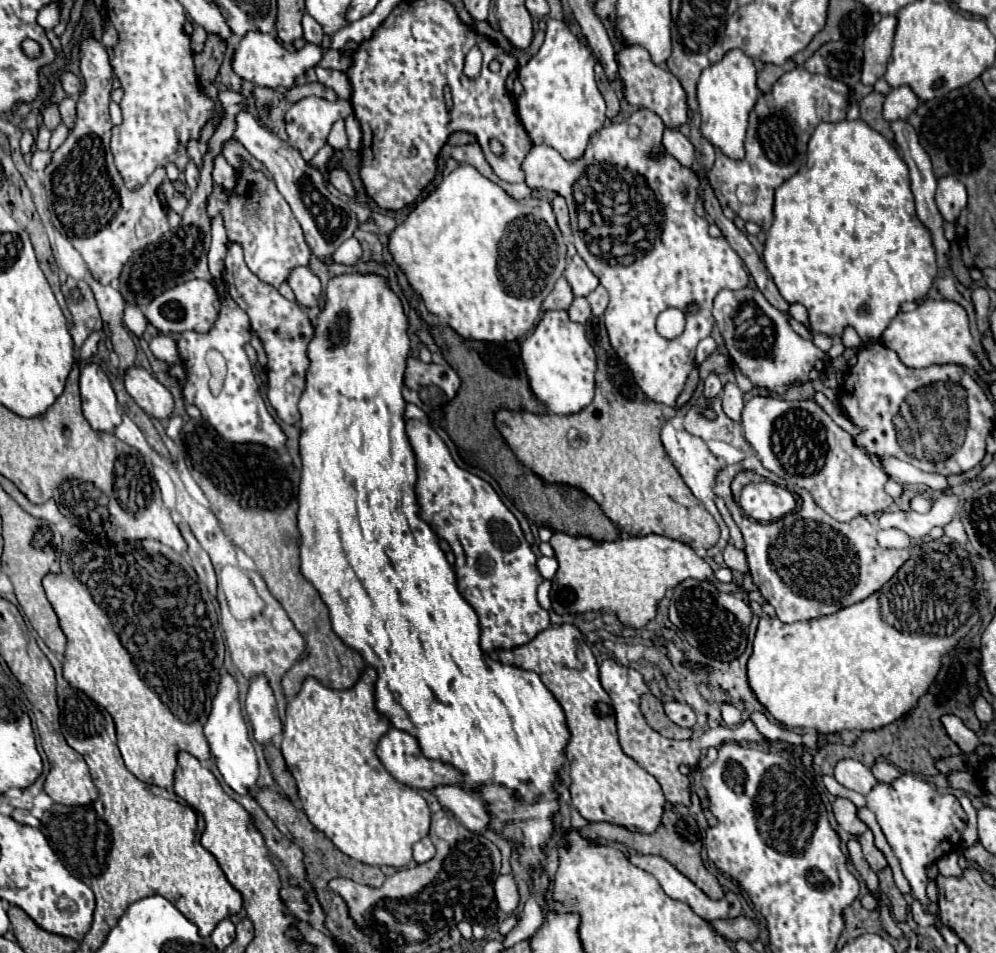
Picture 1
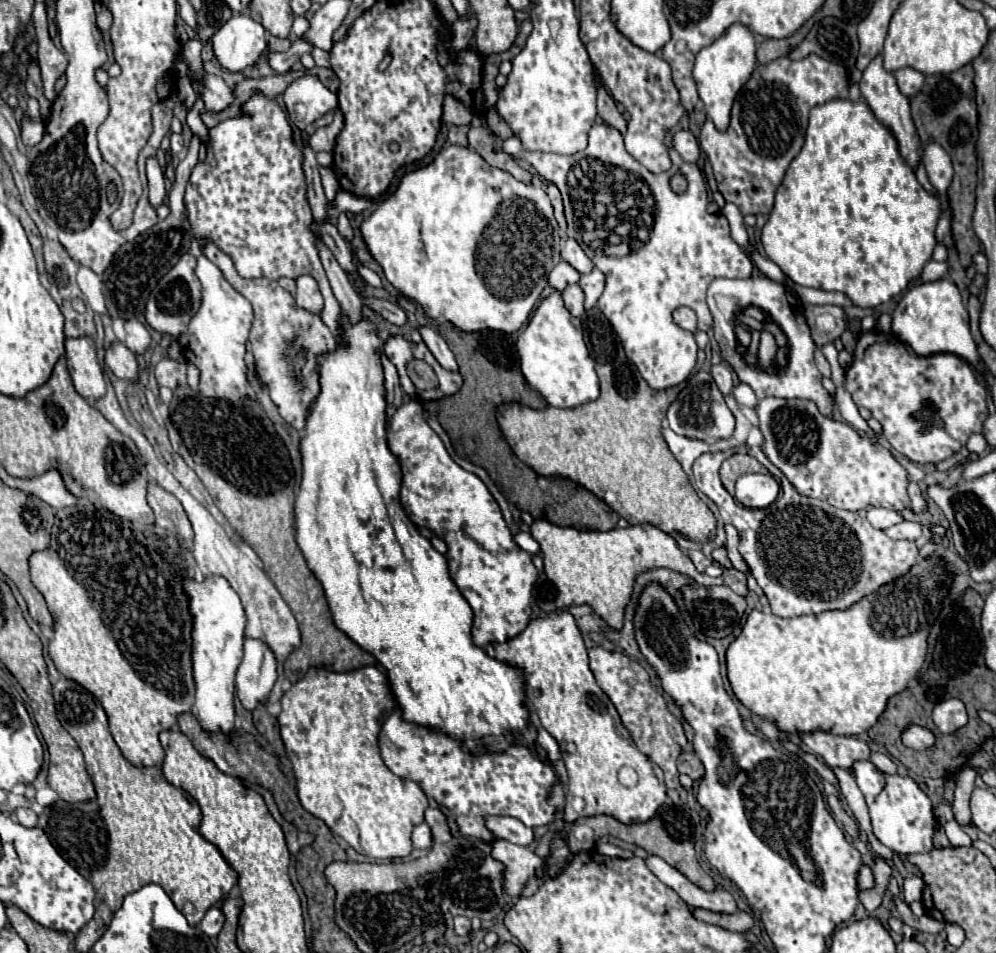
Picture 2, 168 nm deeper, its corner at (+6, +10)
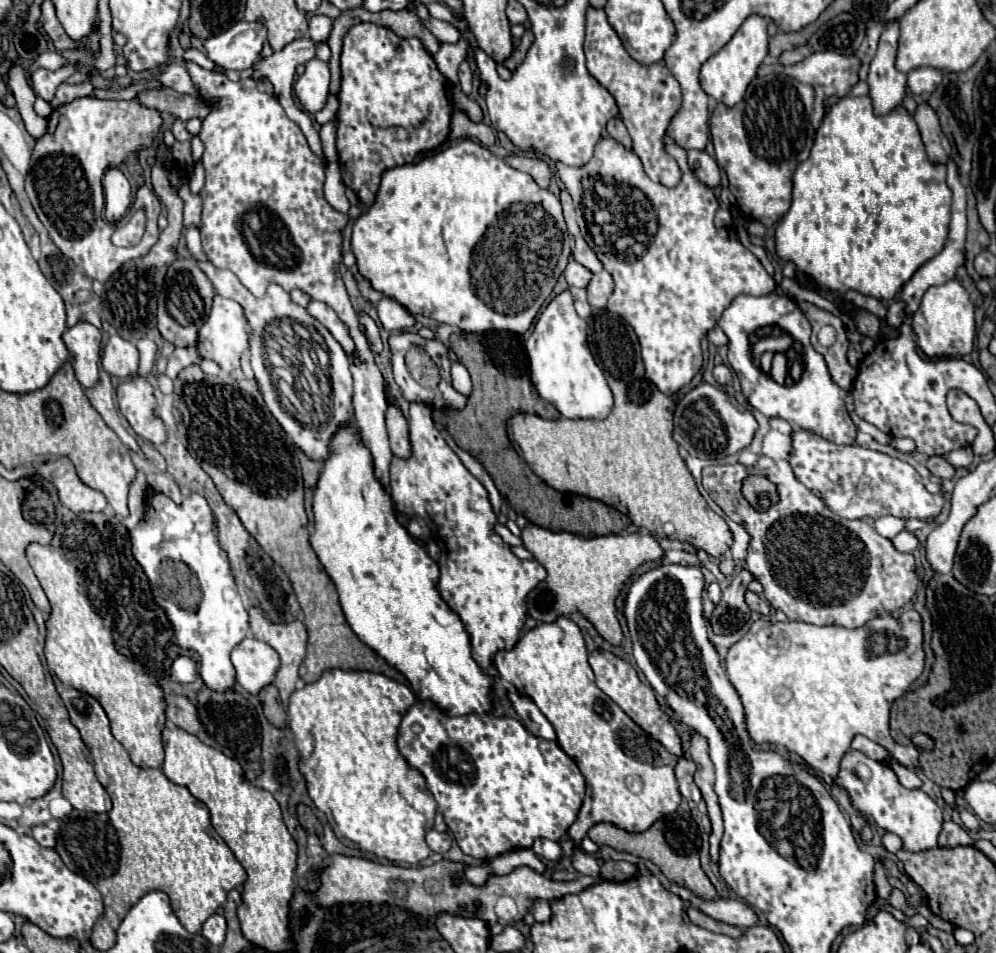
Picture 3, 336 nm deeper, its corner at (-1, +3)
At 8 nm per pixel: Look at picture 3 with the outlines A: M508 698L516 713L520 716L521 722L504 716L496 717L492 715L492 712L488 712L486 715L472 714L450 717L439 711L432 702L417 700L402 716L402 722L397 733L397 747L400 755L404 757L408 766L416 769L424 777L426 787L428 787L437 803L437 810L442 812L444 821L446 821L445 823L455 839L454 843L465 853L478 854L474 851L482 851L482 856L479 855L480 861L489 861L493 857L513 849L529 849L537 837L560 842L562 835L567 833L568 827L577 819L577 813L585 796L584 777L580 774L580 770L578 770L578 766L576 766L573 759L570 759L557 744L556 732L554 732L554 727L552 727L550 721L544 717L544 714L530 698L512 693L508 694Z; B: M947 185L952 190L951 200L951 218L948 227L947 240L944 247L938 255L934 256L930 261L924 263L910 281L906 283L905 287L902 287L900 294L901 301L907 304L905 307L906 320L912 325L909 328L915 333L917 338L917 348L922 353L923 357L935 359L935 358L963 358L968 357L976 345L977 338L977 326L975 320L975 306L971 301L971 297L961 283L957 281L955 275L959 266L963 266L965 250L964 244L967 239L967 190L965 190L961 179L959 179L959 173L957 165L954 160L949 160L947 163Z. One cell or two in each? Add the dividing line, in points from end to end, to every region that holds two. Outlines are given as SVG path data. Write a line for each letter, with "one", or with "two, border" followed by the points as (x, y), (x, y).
A: two, border (521, 721), (522, 725), (535, 736), (556, 742)
B: two, border (954, 278), (931, 286), (921, 296), (909, 320)

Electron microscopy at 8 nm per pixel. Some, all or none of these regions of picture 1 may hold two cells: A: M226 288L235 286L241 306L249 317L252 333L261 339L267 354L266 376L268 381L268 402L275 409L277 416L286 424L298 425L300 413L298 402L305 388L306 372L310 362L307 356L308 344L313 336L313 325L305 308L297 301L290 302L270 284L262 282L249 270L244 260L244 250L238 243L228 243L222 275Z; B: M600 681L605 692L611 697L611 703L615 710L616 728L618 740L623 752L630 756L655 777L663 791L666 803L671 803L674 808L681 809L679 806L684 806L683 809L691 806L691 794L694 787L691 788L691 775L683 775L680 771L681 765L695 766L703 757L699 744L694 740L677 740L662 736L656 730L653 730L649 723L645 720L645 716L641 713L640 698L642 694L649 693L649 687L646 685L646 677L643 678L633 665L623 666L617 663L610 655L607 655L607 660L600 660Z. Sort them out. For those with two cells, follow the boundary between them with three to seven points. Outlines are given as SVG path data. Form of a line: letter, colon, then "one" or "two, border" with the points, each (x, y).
A: one
B: one

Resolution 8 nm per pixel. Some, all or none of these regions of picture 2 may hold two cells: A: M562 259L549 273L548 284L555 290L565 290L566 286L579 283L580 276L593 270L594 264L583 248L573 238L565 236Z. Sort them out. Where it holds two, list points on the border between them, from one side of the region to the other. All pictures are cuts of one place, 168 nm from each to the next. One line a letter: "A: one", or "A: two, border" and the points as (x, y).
A: two, border (561, 259), (570, 263), (582, 274)

